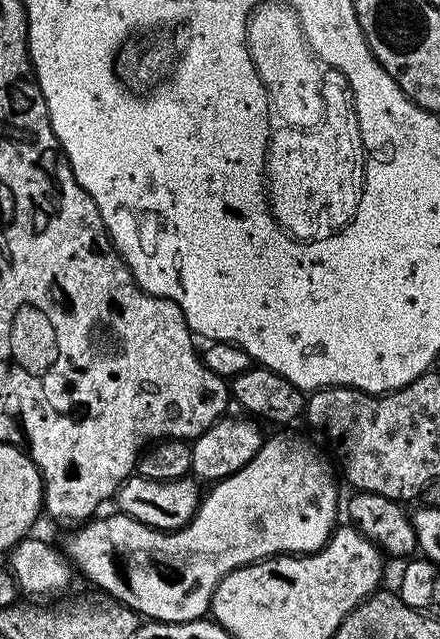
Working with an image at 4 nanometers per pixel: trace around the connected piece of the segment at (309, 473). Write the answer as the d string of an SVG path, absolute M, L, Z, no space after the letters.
M286 432L279 438L267 437L263 441L260 452L256 452L256 456L252 456L252 460L248 460L248 464L244 464L244 468L240 468L240 472L236 472L232 476L222 479L220 482L213 483L209 487L210 490L205 491L204 497L199 501L198 511L194 514L193 520L186 526L181 526L178 530L153 530L150 526L140 524L136 520L132 520L126 514L117 512L111 513L111 518L101 518L95 516L79 525L78 530L70 538L70 543L64 546L64 553L71 563L87 578L90 582L95 582L102 590L107 590L109 597L115 602L121 602L123 606L127 606L129 610L133 610L135 614L146 620L156 622L195 622L198 618L206 618L210 614L210 601L216 592L216 588L220 584L220 580L224 580L226 574L230 574L233 570L239 570L242 566L247 566L250 562L257 562L263 558L272 558L275 556L297 556L300 554L312 554L315 550L325 546L326 541L330 539L330 535L336 529L336 523L340 518L340 502L338 506L338 486L334 483L334 474L336 478L336 470L326 463L326 458L313 446L310 442L305 442L302 438L289 438Z

